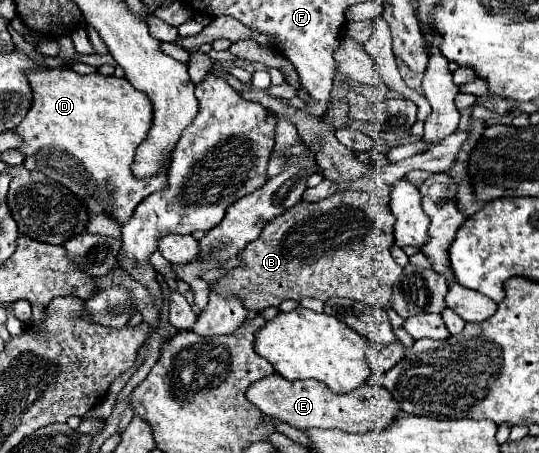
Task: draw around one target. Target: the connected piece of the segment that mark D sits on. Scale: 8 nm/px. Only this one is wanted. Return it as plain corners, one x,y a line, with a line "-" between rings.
70,67
30,69
26,71
26,79
32,87
32,107
16,127
16,133
22,137
18,151
24,155
28,169
38,169
46,177
66,185
86,205
90,215
108,213
120,223
126,223
132,217
134,207
150,193
166,187
166,171
150,179
136,179
132,175
130,167
134,151
144,141
146,131
152,125
152,103
126,79
118,79
114,75
104,77
100,73
78,75

